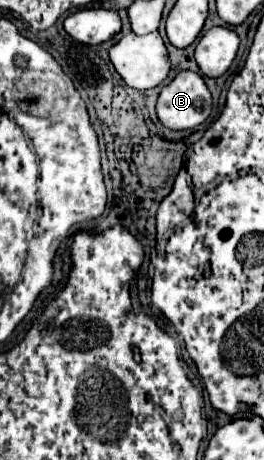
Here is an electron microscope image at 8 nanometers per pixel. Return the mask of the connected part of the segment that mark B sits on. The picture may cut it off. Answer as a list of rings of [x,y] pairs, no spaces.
[[[194,71],[178,73],[162,91],[156,103],[158,119],[168,129],[194,129],[212,111],[212,95]]]

